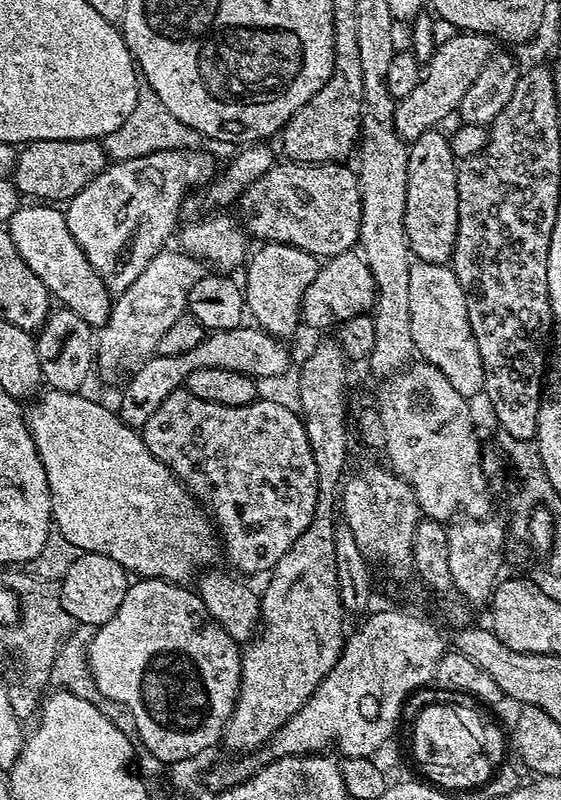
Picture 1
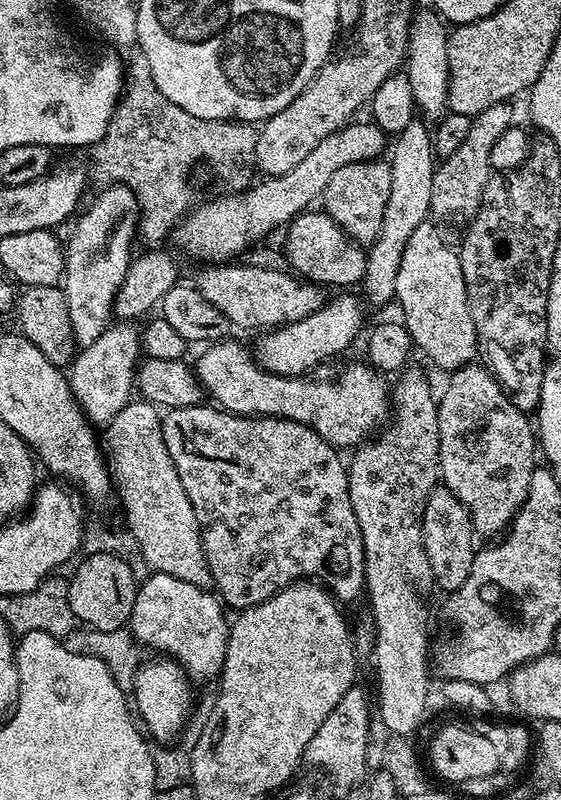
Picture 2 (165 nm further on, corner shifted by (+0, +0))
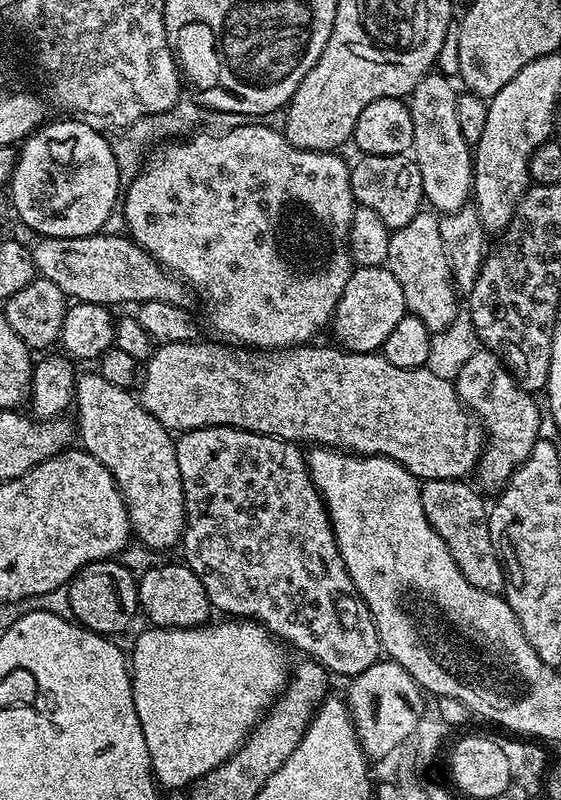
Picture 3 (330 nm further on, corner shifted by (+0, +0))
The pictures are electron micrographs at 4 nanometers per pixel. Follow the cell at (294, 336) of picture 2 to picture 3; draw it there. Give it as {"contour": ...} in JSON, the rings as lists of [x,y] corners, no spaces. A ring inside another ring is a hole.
{"contour":[[[386,266],[357,267],[353,271],[350,282],[346,282],[346,290],[342,290],[342,298],[338,300],[336,312],[332,316],[330,332],[336,335],[335,343],[350,352],[376,352],[383,349],[386,337],[394,331],[394,326],[402,322],[406,315],[402,286],[398,286],[398,278]]]}

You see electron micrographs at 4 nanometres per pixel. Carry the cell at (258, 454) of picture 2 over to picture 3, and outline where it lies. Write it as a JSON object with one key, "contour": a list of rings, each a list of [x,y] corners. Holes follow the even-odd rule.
{"contour":[[[195,428],[189,432],[179,433],[176,440],[176,453],[178,454],[178,474],[182,474],[182,490],[184,491],[184,548],[183,563],[202,582],[208,595],[209,605],[216,608],[220,614],[227,614],[232,618],[254,620],[263,624],[273,636],[281,641],[293,644],[305,657],[320,663],[332,674],[337,672],[340,676],[351,678],[362,674],[376,661],[381,659],[382,649],[378,638],[378,626],[374,626],[374,618],[366,606],[366,602],[356,592],[354,582],[346,570],[342,560],[340,547],[324,505],[320,491],[314,486],[312,476],[308,472],[308,461],[305,453],[300,452],[301,445],[291,440],[280,440],[276,436],[263,436],[257,432],[247,432],[241,428]]]}

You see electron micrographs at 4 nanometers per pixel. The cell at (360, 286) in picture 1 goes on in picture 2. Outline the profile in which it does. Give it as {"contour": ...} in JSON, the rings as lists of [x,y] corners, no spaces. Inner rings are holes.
{"contour":[[[228,262],[204,266],[194,279],[194,286],[222,314],[226,314],[229,325],[240,328],[271,330],[302,318],[310,318],[326,303],[325,289],[303,278],[297,278],[291,271],[279,272],[276,268],[263,268],[260,264]]]}

